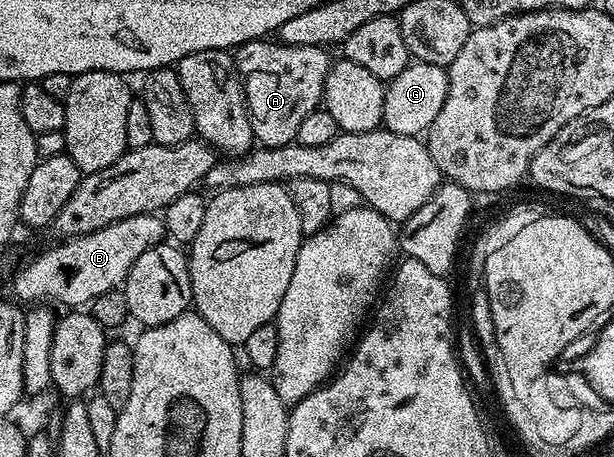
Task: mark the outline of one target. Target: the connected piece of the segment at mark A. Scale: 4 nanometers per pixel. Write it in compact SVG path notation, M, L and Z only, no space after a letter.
M255 40L237 47L234 65L246 93L252 132L261 145L291 145L304 116L322 106L324 80L332 65L326 53L321 46L284 46L277 40Z

